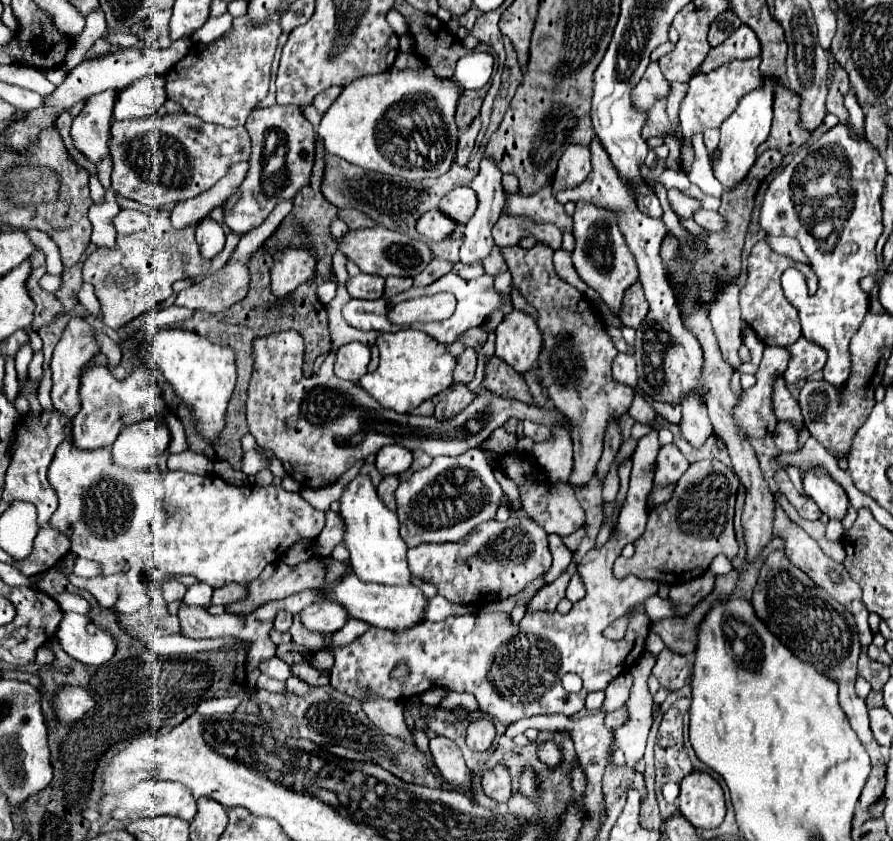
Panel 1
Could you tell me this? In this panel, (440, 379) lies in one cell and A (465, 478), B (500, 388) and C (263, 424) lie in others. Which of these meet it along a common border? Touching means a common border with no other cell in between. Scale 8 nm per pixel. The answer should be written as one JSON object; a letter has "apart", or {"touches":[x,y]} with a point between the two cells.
{"A":"apart","B":"apart","C":{"touches":[379,403]}}

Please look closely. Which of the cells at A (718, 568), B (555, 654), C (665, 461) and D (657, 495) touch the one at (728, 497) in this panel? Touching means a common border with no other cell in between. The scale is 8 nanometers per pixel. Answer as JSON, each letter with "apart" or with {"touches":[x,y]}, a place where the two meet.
{"A":{"touches":[716,556]},"B":{"touches":[630,574]},"C":{"touches":[682,474]},"D":{"touches":[667,499]}}

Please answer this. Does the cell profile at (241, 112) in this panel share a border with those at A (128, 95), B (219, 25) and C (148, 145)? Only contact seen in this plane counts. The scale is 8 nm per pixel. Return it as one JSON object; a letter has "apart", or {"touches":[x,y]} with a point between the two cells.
{"A":{"touches":[164,87]},"B":{"touches":[216,38]},"C":{"touches":[212,122]}}

